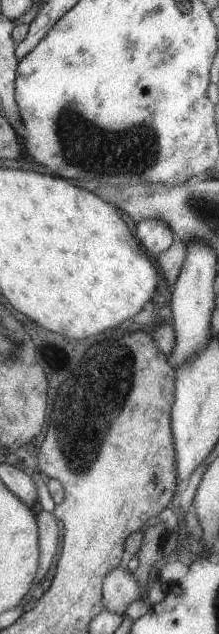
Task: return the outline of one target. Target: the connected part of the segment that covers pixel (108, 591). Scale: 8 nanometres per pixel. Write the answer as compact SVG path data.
M118 565L102 583L102 605L104 609L122 616L126 606L135 599L144 597L145 593L146 590L136 583L132 573Z

